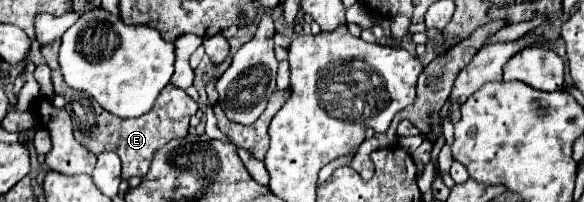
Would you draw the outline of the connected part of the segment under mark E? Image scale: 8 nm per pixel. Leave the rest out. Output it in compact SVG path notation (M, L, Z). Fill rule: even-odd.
M59 40L45 44L41 48L41 54L47 62L47 66L51 68L51 80L53 80L53 90L55 94L61 94L65 98L65 110L69 112L71 120L73 120L73 128L75 128L75 136L77 140L89 148L89 152L93 152L95 156L103 154L103 152L115 152L121 158L123 164L123 180L129 180L133 176L143 178L149 172L149 164L157 152L157 148L165 146L169 140L187 136L189 130L189 118L197 112L197 102L193 102L193 98L187 96L185 90L169 84L165 88L165 92L161 92L161 98L157 98L157 104L153 104L153 108L139 116L139 118L117 118L109 112L105 112L95 100L93 96L89 96L87 92L77 92L73 88L69 88L63 80L61 80L61 68L57 62L57 52L59 52Z

